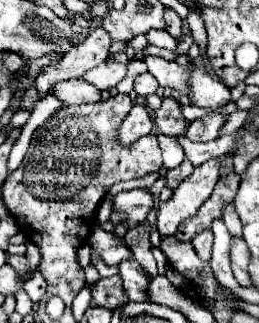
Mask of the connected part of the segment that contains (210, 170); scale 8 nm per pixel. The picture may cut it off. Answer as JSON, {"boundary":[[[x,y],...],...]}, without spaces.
{"boundary":[[[208,160],[174,190],[172,198],[158,206],[156,214],[156,230],[162,238],[174,236],[178,226],[196,214],[196,210],[208,200],[216,182],[218,182],[218,160]]]}

